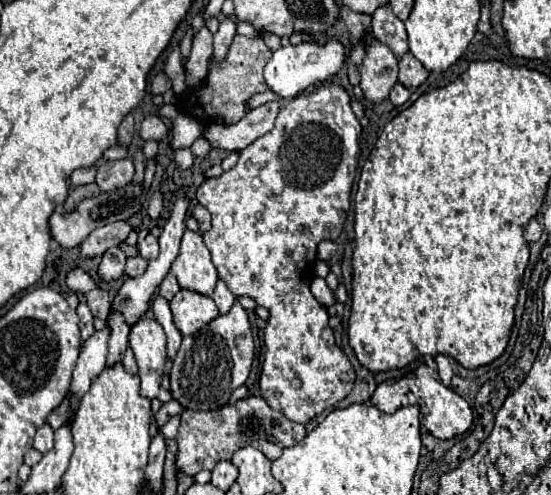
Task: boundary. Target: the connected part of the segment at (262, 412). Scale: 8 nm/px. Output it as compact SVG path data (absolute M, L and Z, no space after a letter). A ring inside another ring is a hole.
M247 396L233 406L225 406L221 410L209 412L193 412L183 410L181 426L177 434L179 454L177 454L177 468L185 474L195 476L199 470L213 470L219 460L231 460L231 456L243 448L253 446L261 450L269 460L279 458L283 448L295 446L305 438L305 424L291 422L283 416L283 412L269 408L269 404L261 396Z

